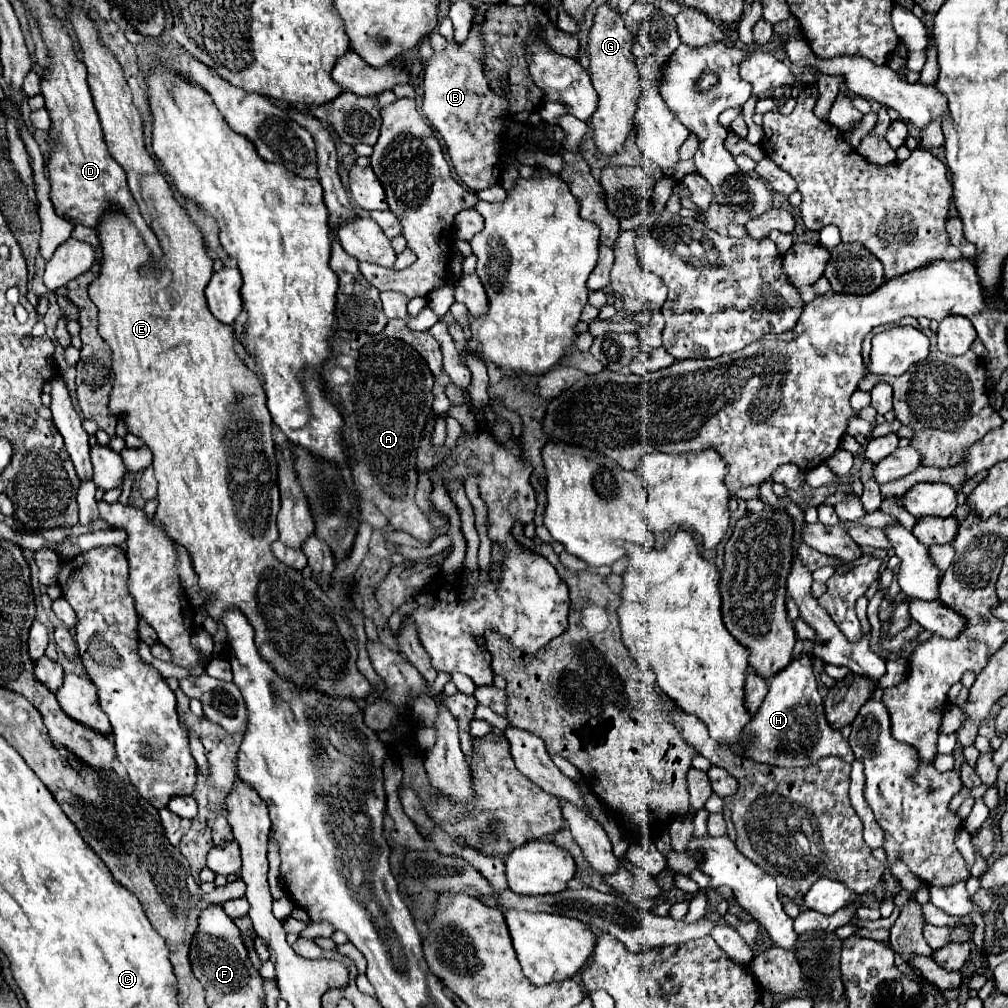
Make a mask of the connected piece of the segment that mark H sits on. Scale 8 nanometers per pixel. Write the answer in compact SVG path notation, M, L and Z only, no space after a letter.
M800 653L796 659L790 661L790 665L786 665L786 669L778 671L770 679L770 691L746 729L750 729L750 737L746 737L744 741L744 755L768 765L806 767L814 765L814 761L826 755L842 757L848 763L856 759L842 733L834 731L824 717L822 697L812 671L810 653Z

